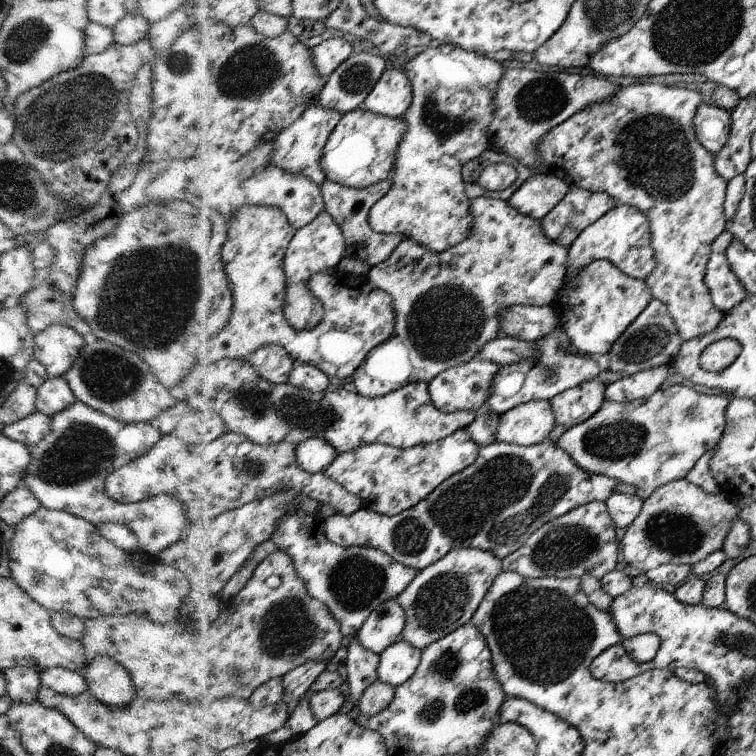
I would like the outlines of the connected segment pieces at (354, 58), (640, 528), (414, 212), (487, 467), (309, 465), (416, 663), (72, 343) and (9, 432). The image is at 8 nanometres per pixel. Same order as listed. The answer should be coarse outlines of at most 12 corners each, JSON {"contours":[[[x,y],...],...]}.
{"contours":[[[378,51],[354,53],[333,73],[322,106],[358,110],[386,73]],[[687,479],[644,500],[623,564],[647,573],[722,549],[739,507]],[[439,44],[409,61],[394,186],[369,219],[440,254],[472,234],[462,166],[508,68]],[[548,438],[480,449],[420,505],[324,518],[327,538],[424,570],[501,560],[618,480]],[[322,436],[298,445],[300,466],[327,473],[339,456]],[[402,638],[381,656],[380,680],[398,688],[416,674],[423,650]],[[52,324],[34,338],[46,378],[68,372],[84,348],[76,330]],[[35,410],[2,434],[30,447],[50,432],[51,417]]]}

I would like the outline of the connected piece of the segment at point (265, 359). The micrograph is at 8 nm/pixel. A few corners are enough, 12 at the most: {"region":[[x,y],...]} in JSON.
{"region":[[283,346],[249,362],[273,383],[290,383],[299,362]]}

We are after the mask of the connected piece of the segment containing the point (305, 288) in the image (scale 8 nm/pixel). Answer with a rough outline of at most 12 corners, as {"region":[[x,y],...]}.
{"region":[[327,210],[297,230],[284,268],[286,316],[316,328],[326,306],[310,280],[337,268],[348,241]]}

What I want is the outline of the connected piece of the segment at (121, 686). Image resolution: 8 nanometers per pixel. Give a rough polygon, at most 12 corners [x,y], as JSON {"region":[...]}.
{"region":[[114,658],[84,669],[88,692],[126,708],[136,700],[132,676]]}

